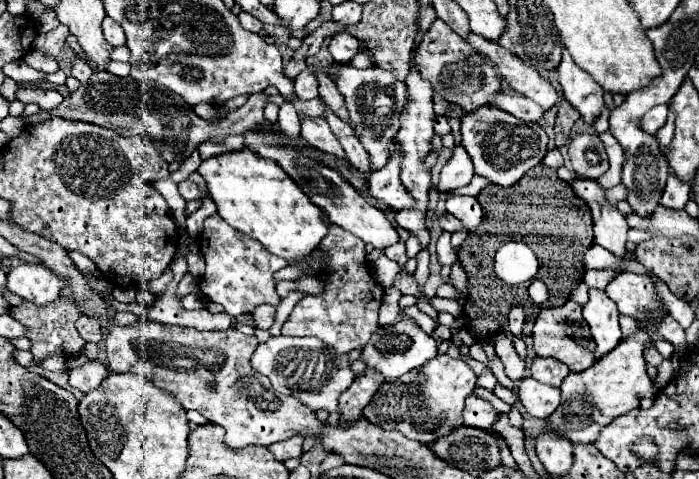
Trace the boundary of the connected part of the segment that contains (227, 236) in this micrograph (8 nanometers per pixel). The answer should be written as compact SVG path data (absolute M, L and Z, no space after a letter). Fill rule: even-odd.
M216 212L204 220L203 231L197 238L200 252L206 260L206 272L200 280L200 292L206 300L222 304L230 316L240 316L252 312L260 304L280 304L280 296L276 294L274 272L288 266L288 262L280 256L270 254L260 246L260 242L240 234Z

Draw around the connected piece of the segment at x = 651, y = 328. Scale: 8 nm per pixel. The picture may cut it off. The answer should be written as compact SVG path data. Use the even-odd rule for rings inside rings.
M622 272L606 286L606 292L616 302L620 314L634 318L640 328L648 330L654 348L658 348L664 358L670 358L672 344L656 334L656 326L664 316L668 316L668 308L658 296L654 280L646 274Z

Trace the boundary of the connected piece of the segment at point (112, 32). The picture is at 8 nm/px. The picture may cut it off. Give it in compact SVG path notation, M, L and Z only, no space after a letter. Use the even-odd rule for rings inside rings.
M104 18L102 22L102 30L104 30L104 38L112 44L112 46L124 46L126 44L126 36L124 32L120 30L120 26L112 20L112 18Z

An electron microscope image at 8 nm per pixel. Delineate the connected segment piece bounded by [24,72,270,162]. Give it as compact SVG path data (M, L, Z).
M98 72L98 74L92 74L84 86L80 86L76 92L72 92L72 96L66 98L56 110L52 110L52 112L40 110L38 114L24 118L24 122L28 126L30 124L34 126L38 122L44 122L46 118L62 116L62 118L82 120L82 122L90 122L90 124L100 124L110 130L114 128L120 136L144 134L146 138L152 138L154 146L160 150L160 154L166 162L174 162L174 160L182 162L208 138L244 134L256 124L263 123L264 108L268 102L270 102L270 96L252 94L242 108L230 112L230 116L224 118L220 124L212 124L212 122L196 116L194 110L176 94L170 94L170 92L158 90L158 88L148 88L146 84L136 82L132 76L118 78L108 72Z

